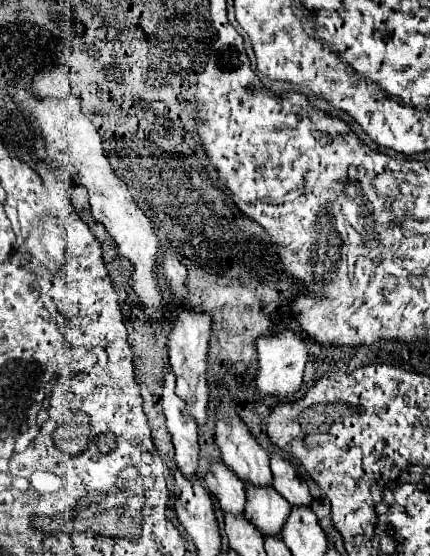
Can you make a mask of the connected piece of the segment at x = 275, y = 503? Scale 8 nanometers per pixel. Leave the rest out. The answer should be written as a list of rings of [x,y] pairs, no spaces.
[[[247,486],[247,506],[245,518],[261,530],[263,538],[273,536],[281,538],[281,526],[285,526],[285,518],[289,518],[289,504],[273,490],[273,488],[257,488]]]

